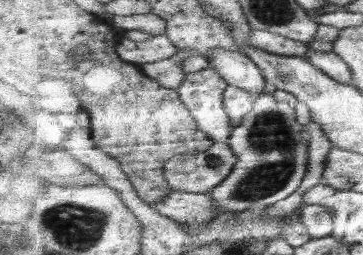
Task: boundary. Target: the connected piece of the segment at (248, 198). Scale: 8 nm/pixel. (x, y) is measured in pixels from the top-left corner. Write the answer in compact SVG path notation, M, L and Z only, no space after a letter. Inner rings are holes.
M273 89L260 93L256 99L256 107L244 117L240 126L234 127L228 139L228 145L237 156L237 167L218 188L210 193L215 202L215 209L222 212L242 213L245 210L262 210L279 203L296 193L308 175L309 144L305 141L305 126L297 117L297 110L290 103L276 100Z

